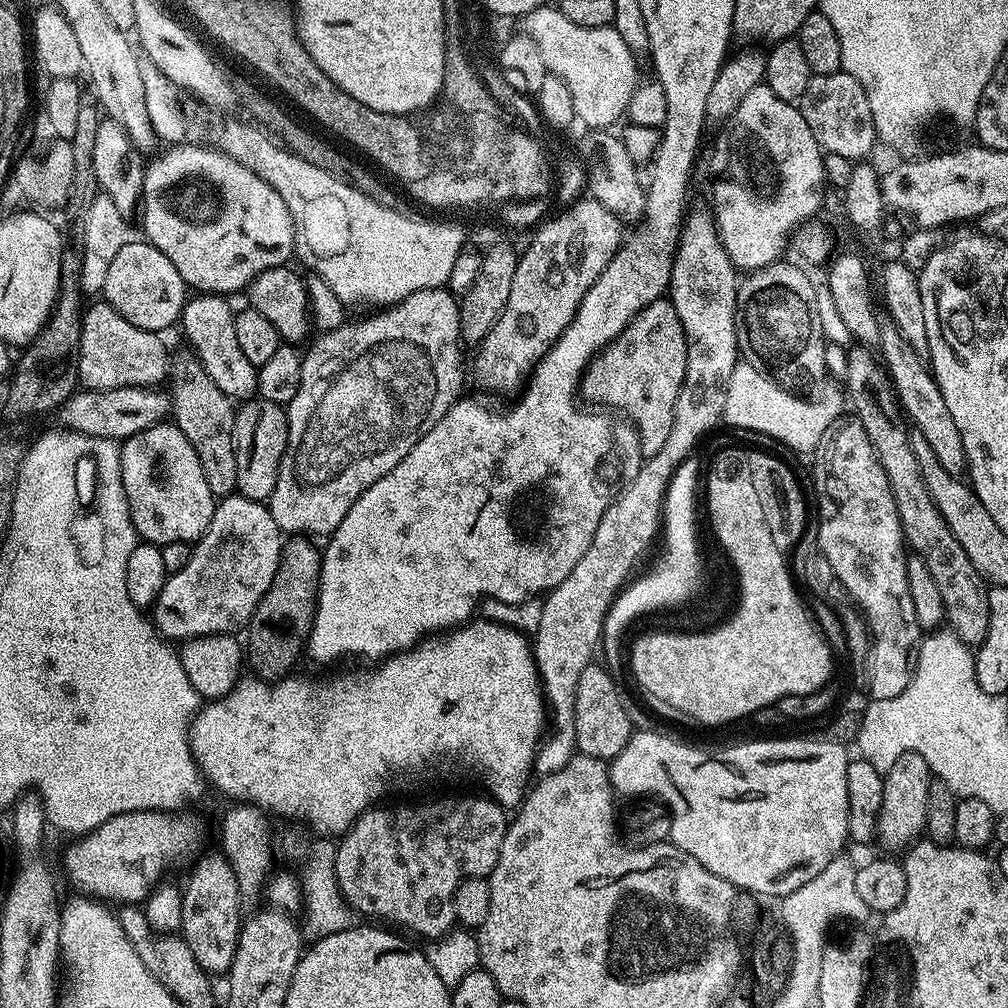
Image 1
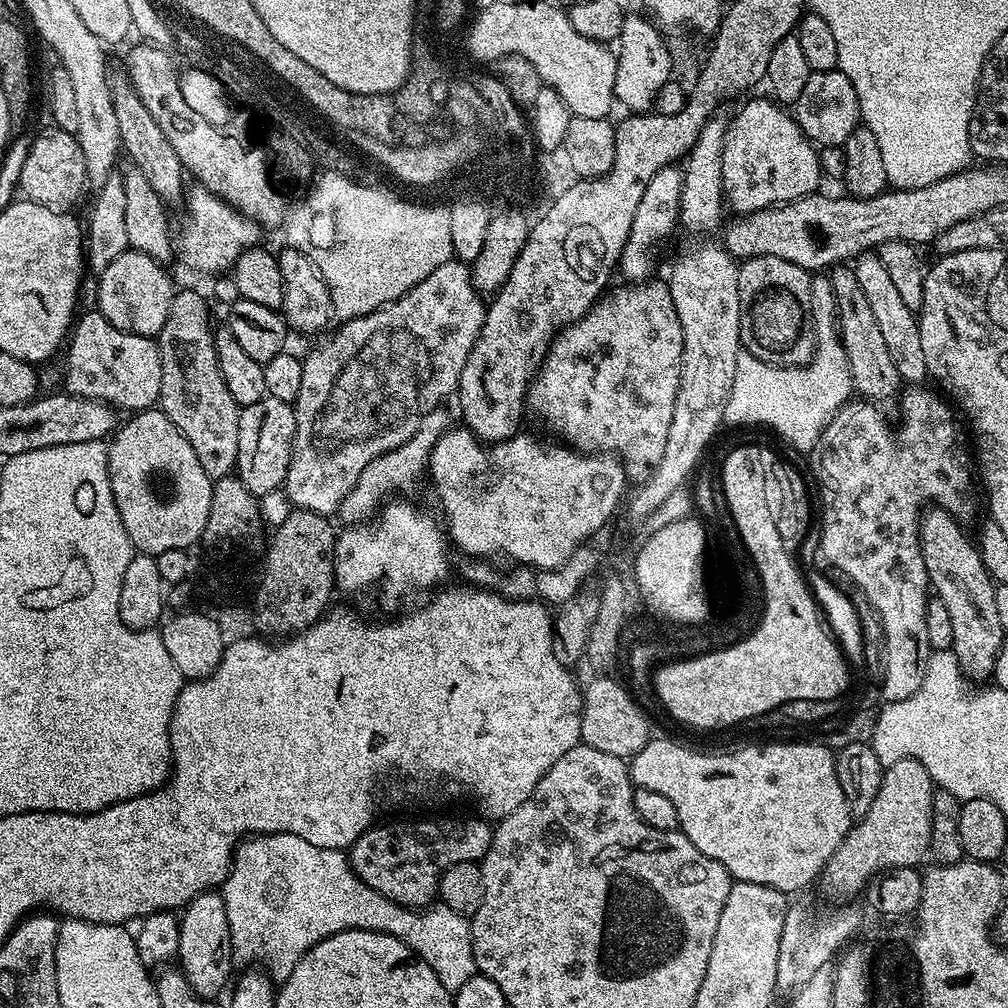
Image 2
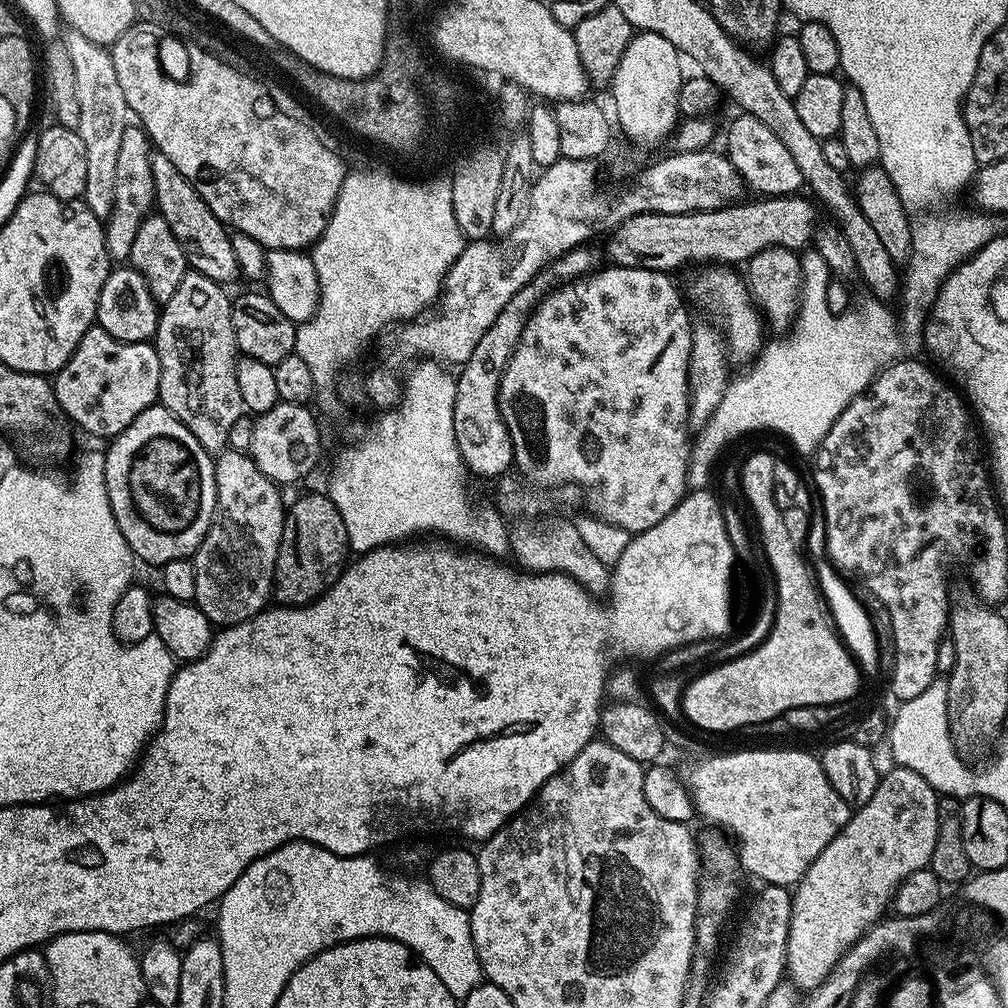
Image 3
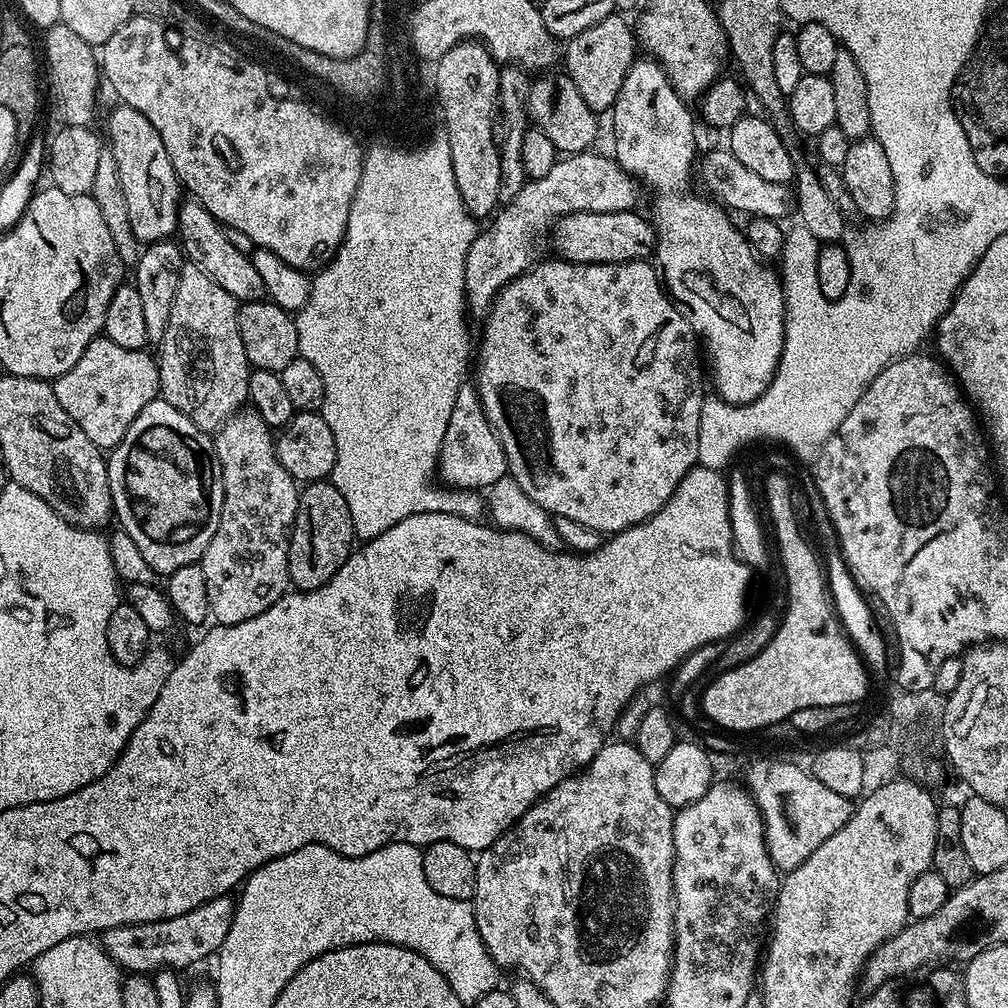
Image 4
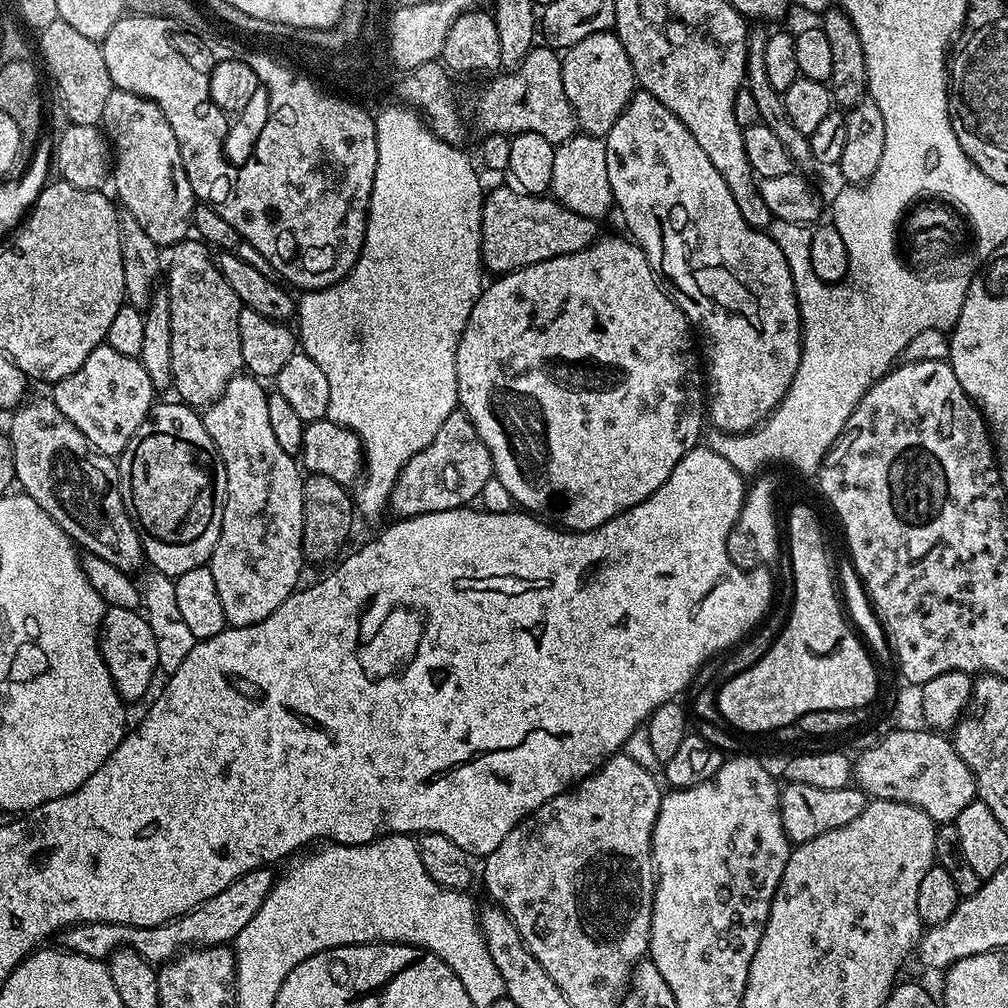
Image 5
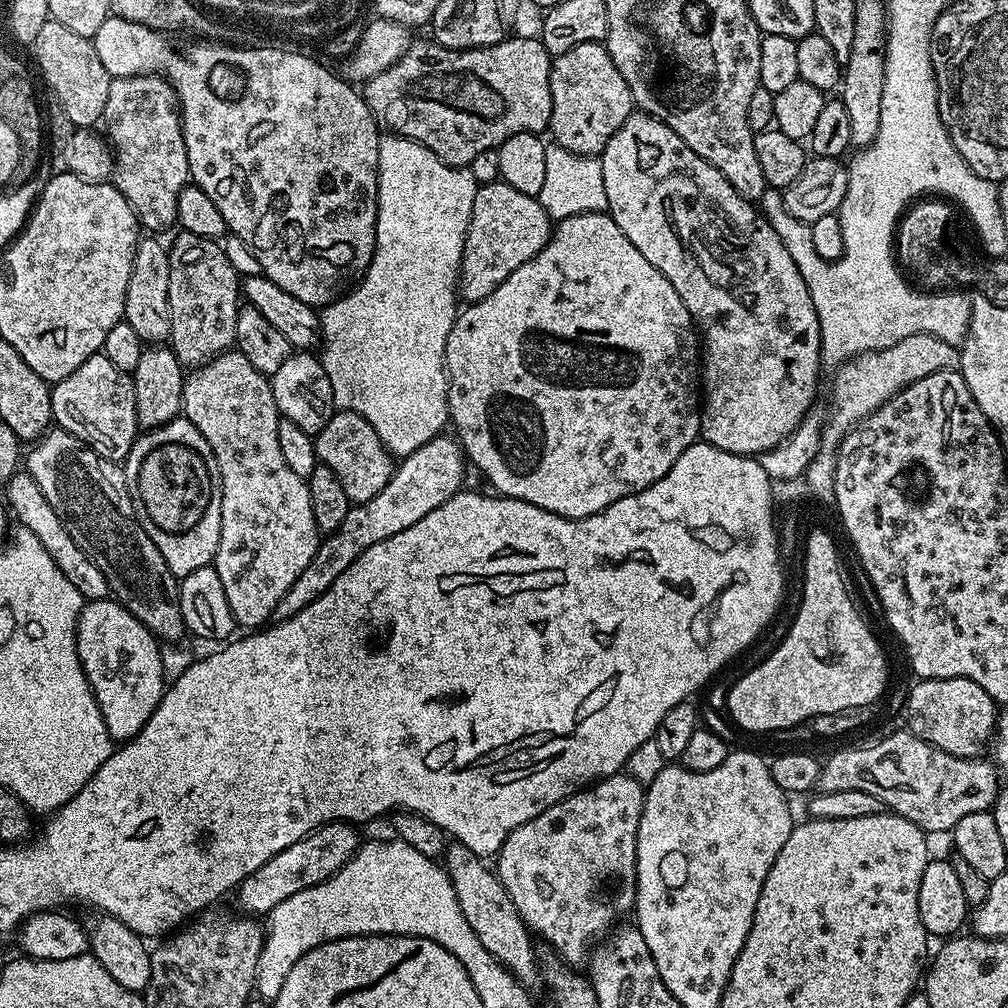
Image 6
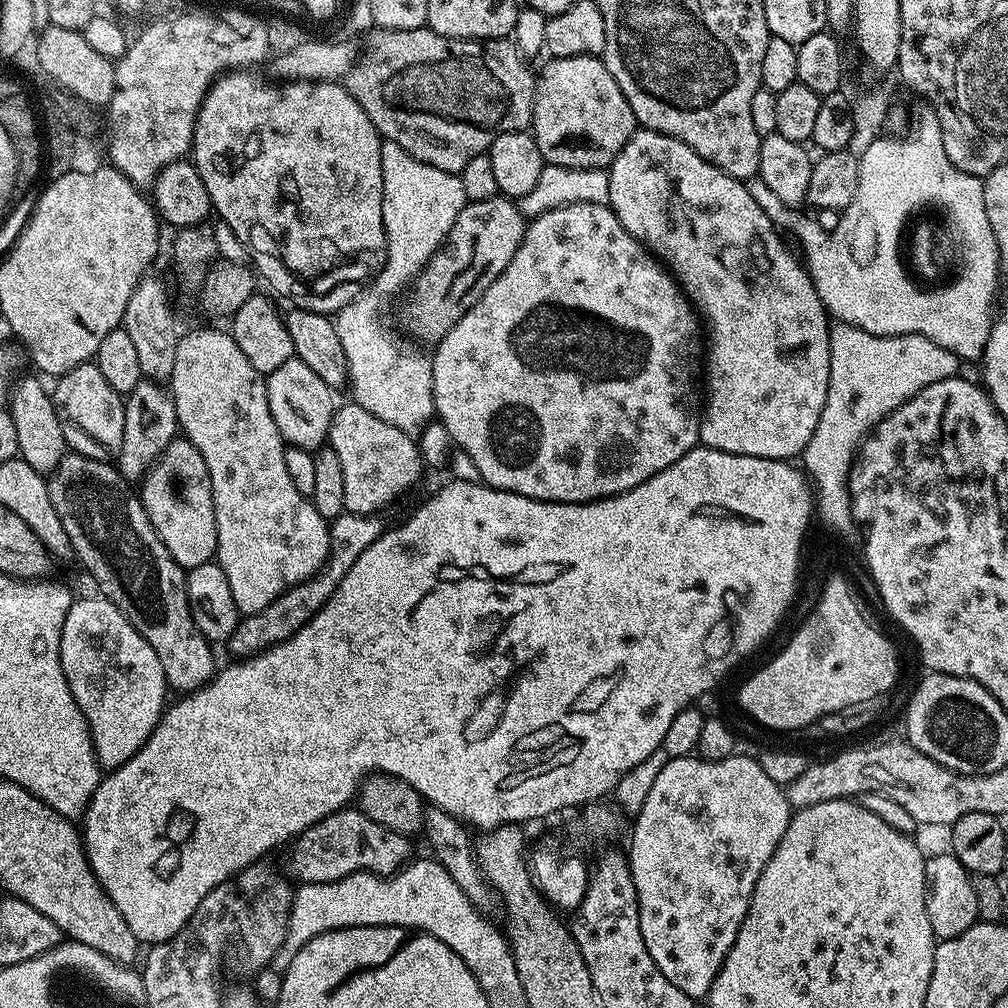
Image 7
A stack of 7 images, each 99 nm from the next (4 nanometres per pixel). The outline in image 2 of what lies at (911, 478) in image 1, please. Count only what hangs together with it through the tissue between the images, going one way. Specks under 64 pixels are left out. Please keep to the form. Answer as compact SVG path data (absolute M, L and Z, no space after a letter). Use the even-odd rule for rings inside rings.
M847 263L838 264L831 269L830 275L832 292L836 295L834 308L838 313L838 331L844 342L853 389L865 397L876 398L872 396L880 396L883 392L891 390L892 384L888 380L900 380L898 370L894 366L894 358L890 358L890 349L886 347L882 333L878 330L878 321L870 311L866 294L862 294L862 286L858 286L855 267ZM929 507L920 517L920 549L931 591L946 602L946 610L950 613L954 629L950 650L959 659L959 666L969 681L987 681L1002 642L1002 618L998 618L996 605L997 585L988 575L979 547L968 541L960 523L948 509Z

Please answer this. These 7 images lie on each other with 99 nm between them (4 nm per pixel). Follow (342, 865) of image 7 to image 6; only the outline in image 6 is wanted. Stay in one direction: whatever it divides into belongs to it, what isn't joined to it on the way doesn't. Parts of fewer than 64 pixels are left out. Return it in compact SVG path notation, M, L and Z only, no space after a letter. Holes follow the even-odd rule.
M334 820L331 824L323 824L315 828L308 836L303 836L294 846L286 846L286 850L278 850L274 858L262 862L254 874L250 874L235 889L234 897L240 903L241 913L252 918L264 918L290 894L298 894L298 890L306 890L315 884L321 884L330 878L344 863L355 856L362 843L357 825L343 820Z

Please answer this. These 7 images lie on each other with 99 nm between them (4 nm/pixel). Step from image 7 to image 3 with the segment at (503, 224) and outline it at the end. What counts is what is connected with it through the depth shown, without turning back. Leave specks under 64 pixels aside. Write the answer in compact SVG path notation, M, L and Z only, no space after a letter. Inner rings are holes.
M793 194L756 198L753 204L737 202L709 212L638 214L607 237L608 256L612 259L609 261L617 268L641 268L672 274L675 273L675 268L680 268L691 260L696 266L705 262L740 266L754 254L767 248L801 250L800 248L807 244L809 247L813 243L818 227L817 205L811 199L803 200L802 197L803 195Z

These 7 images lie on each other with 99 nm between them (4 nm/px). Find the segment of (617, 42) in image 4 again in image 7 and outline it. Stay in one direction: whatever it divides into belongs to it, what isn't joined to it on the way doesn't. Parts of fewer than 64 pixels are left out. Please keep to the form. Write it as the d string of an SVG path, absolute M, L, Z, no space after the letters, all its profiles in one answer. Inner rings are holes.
M554 56L545 61L544 69L538 72L530 125L545 165L607 169L638 131L626 94L618 90L614 74L606 70L600 56Z

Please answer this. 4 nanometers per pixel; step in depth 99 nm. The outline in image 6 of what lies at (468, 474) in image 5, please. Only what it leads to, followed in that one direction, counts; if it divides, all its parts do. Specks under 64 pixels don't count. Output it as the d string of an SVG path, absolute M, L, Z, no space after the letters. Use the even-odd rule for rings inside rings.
M438 435L409 456L403 457L393 467L390 482L386 482L386 486L382 486L382 490L378 490L374 498L364 504L352 504L349 507L346 518L342 518L342 526L321 539L310 566L306 566L306 570L298 574L291 590L282 594L278 606L272 612L273 621L289 620L294 614L298 614L298 610L310 606L318 597L326 594L330 586L334 586L334 578L338 578L342 570L346 570L346 566L354 562L354 558L370 550L370 546L378 546L378 542L386 542L386 538L402 534L402 530L407 530L414 526L414 522L426 518L430 510L438 510L442 502L454 498L454 494L465 487L464 449L461 448L459 439L449 436Z

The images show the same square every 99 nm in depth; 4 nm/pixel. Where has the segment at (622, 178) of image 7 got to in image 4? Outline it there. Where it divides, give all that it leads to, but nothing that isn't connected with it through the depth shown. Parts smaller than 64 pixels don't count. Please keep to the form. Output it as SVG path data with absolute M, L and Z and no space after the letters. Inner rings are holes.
M640 58L632 63L630 70L626 74L626 78L622 82L622 90L618 90L618 98L614 102L614 106L610 110L612 116L612 132L616 135L616 152L614 151L614 159L622 166L622 170L629 172L637 181L642 182L648 188L656 191L656 201L652 204L652 212L650 211L650 219L652 227L656 229L656 250L654 253L655 263L658 265L659 275L662 277L662 283L671 299L676 305L676 309L684 315L686 322L690 322L690 326L702 341L703 351L712 359L712 380L716 383L715 395L726 401L728 404L753 404L759 396L770 386L770 382L776 373L778 362L782 358L782 346L784 345L784 286L781 277L776 277L776 272L772 268L767 268L765 261L756 255L755 247L748 241L747 235L743 231L736 229L736 224L731 220L729 209L723 204L709 198L707 195L699 196L696 192L688 189L688 183L694 180L694 165L698 160L698 151L696 152L696 124L694 112L688 108L683 96L674 90L674 86L670 82L670 78L664 73L664 68L657 64L651 58Z

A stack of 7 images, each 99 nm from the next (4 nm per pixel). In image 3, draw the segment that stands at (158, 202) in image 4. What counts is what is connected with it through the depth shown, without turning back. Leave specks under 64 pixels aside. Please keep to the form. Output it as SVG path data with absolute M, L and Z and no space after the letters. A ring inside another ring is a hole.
M130 126L126 130L126 134L122 134L122 146L118 153L115 177L116 185L114 185L114 206L104 230L108 255L112 257L113 261L127 261L130 246L134 246L134 238L138 238L138 226L142 226L142 222L153 211L156 202L152 170L153 152L152 142L143 128Z

